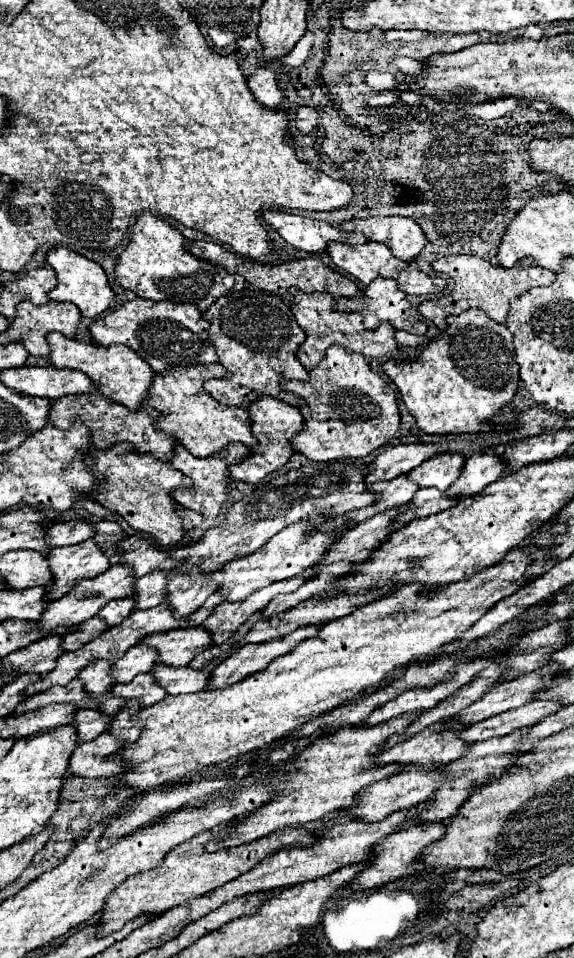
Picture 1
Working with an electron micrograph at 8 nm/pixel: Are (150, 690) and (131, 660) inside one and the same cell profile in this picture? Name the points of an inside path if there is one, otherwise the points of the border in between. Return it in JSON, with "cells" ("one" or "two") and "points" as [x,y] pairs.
{"cells":"two","points":[[116,683],[128,684],[129,682],[133,681],[133,678],[135,678],[135,676],[147,672],[152,672]]}

